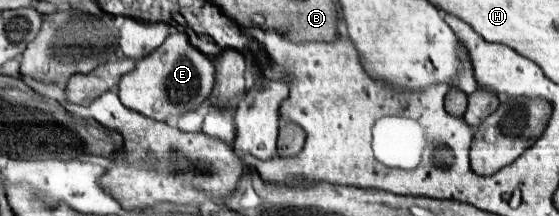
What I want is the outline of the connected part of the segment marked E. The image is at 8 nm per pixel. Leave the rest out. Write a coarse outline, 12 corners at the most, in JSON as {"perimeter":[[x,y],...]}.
{"perimeter":[[171,32],[119,82],[153,120],[211,96],[213,58]]}

